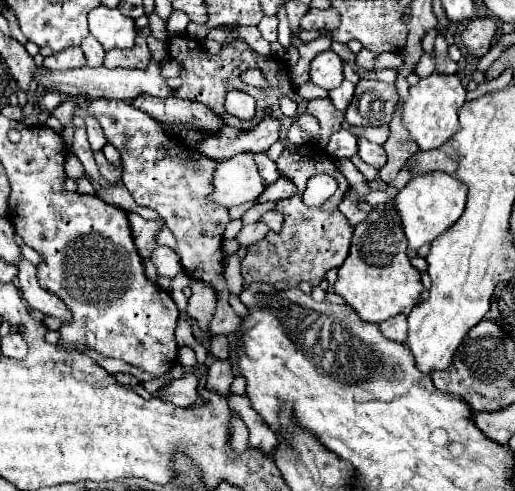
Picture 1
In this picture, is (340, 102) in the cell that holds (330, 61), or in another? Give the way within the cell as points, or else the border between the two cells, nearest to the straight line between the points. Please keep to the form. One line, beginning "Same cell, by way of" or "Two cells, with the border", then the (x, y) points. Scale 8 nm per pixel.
Two cells, with the border (329, 91), (336, 89), (338, 86), (341, 86), (342, 82), (345, 79)

